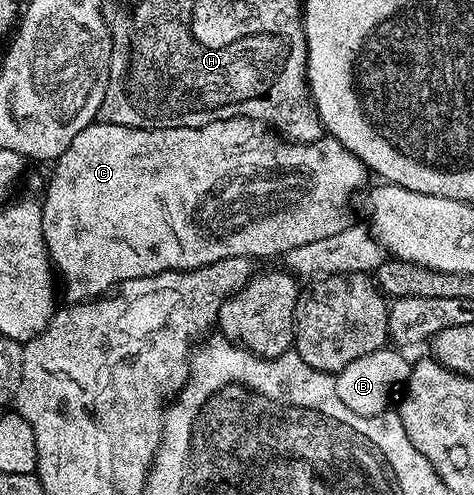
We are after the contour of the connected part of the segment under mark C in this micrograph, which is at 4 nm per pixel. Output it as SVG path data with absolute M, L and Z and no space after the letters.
M231 117L228 121L214 121L213 123L205 123L201 127L169 127L168 129L134 129L133 127L125 127L124 125L105 125L96 123L85 127L85 131L81 131L81 135L76 135L73 143L69 143L69 147L65 147L65 151L53 163L55 169L51 173L51 178L47 181L47 190L41 196L41 231L43 232L43 247L48 257L51 259L54 272L57 274L58 280L61 282L61 293L68 298L71 303L81 301L90 301L96 297L102 297L110 294L117 286L129 279L141 279L149 275L157 275L165 271L185 271L186 269L196 269L197 267L205 267L209 263L215 263L217 259L229 259L230 257L249 257L258 259L258 257L279 257L282 258L289 251L293 251L293 247L305 247L305 243L317 243L317 239L325 239L329 235L337 235L337 231L343 228L347 217L347 204L351 201L351 196L366 183L369 178L369 170L366 165L361 163L361 159L357 159L357 155L353 155L353 151L349 151L336 137L324 135L317 141L310 141L304 145L298 143L286 143L287 145L275 145L268 155L267 161L254 161L251 153L247 149L251 149L255 145L255 133L251 129L239 129L241 125L240 118Z

